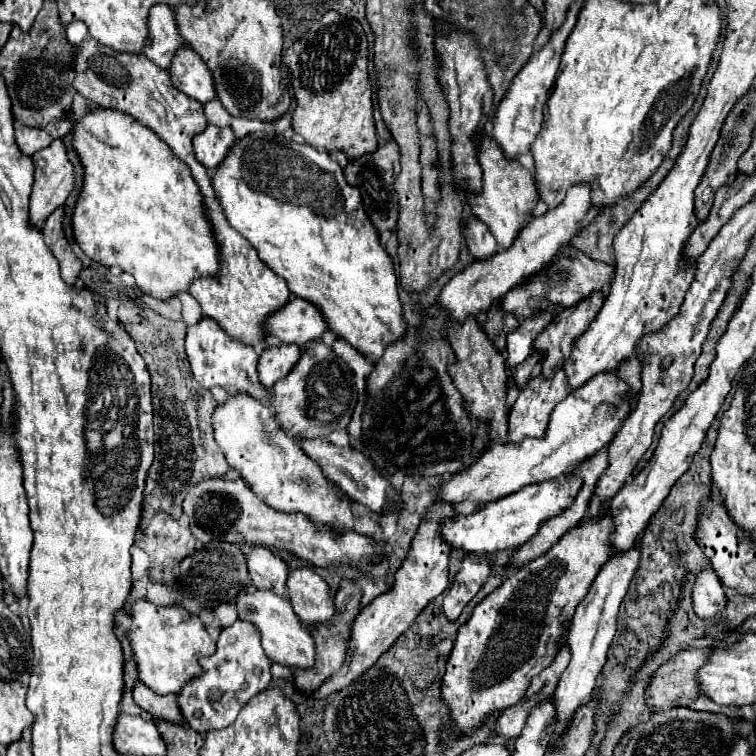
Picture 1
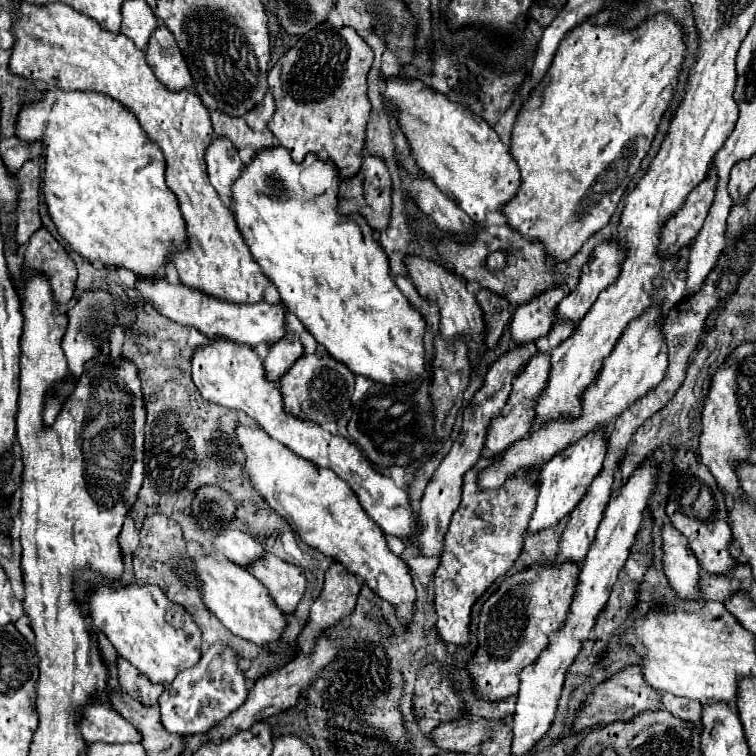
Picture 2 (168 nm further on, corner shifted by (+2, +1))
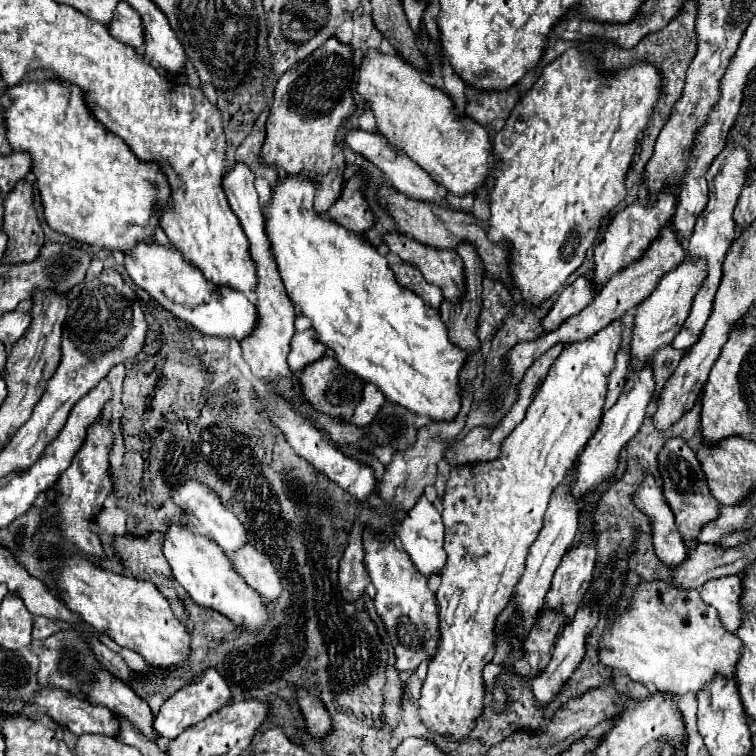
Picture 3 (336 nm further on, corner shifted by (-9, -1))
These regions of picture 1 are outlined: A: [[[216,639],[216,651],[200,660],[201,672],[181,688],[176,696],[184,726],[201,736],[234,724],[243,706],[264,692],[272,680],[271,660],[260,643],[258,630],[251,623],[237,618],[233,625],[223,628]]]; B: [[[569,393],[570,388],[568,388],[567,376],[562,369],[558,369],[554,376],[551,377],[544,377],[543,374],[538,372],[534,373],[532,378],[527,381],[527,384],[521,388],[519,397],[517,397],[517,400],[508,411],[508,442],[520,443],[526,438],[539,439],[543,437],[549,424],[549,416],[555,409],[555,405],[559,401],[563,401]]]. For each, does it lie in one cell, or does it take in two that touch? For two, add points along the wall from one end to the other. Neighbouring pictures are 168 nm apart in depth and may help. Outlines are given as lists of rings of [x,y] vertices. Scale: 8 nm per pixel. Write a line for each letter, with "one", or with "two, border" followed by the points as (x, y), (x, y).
A: one
B: one

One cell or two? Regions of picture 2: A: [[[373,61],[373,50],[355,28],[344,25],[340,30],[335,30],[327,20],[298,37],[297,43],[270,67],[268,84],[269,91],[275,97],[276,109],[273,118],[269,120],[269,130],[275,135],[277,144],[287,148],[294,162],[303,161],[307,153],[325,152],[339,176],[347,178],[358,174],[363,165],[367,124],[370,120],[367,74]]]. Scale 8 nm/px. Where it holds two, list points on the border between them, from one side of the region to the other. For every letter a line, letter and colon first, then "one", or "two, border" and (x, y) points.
A: one

